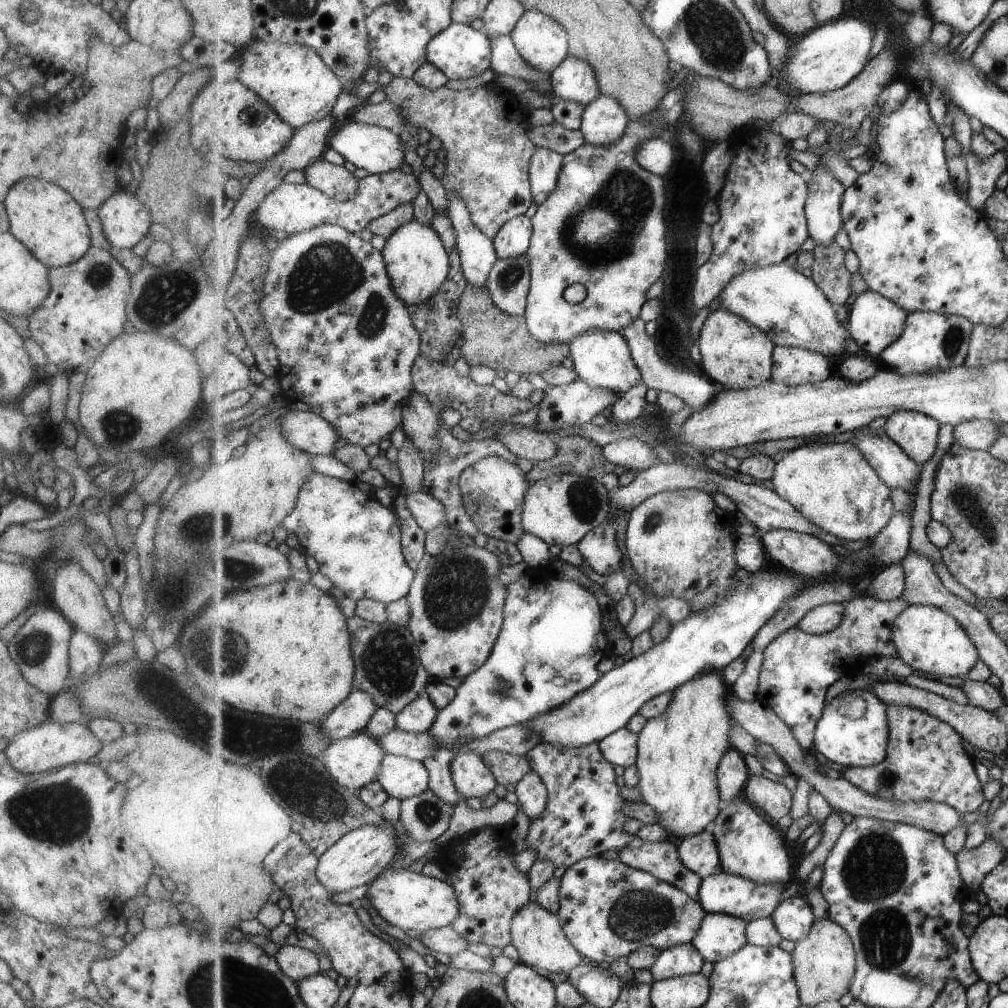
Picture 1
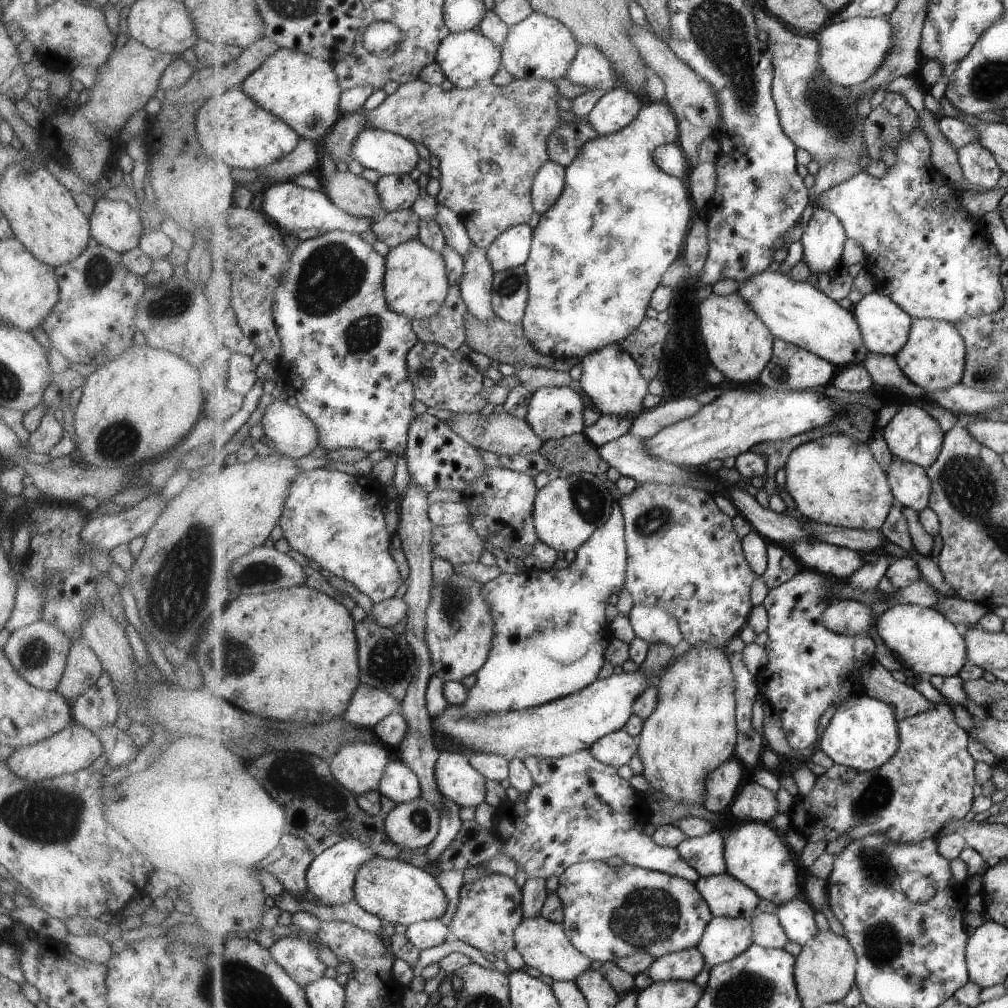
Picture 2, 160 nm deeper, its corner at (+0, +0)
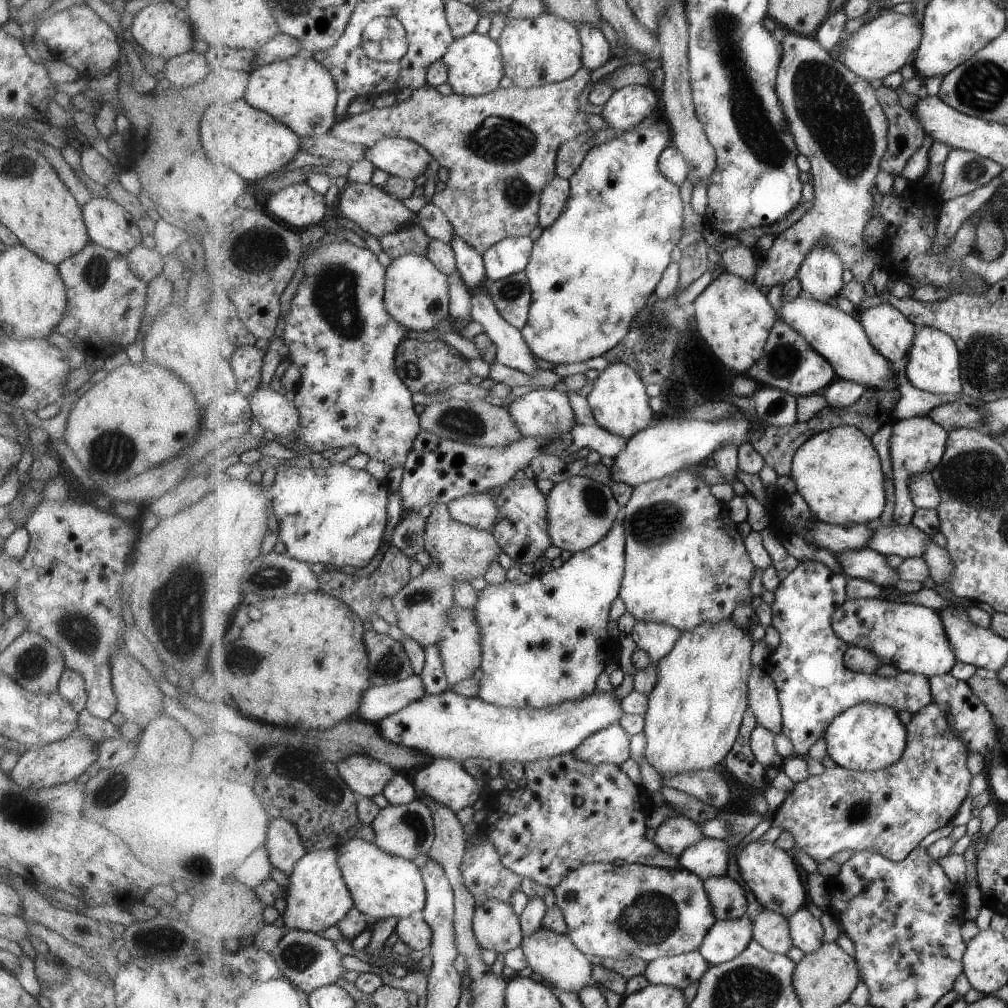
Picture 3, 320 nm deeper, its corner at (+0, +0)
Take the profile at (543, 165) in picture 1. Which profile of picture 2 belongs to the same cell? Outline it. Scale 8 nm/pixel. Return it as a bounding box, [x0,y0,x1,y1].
[532,160,566,213]

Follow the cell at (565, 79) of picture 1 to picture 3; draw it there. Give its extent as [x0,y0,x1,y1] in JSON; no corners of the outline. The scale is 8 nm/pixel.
[577,23,612,72]

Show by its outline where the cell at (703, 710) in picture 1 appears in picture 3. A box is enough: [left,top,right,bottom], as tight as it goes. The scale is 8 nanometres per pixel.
[644,617,754,777]

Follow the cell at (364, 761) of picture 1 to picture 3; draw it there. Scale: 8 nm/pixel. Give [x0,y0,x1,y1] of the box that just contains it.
[338,755,396,798]

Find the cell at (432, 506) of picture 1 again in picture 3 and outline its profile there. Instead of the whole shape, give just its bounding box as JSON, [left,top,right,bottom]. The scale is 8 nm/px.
[448,491,501,532]

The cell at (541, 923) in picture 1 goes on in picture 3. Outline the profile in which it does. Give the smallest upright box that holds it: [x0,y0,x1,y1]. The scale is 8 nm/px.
[521,927,594,994]

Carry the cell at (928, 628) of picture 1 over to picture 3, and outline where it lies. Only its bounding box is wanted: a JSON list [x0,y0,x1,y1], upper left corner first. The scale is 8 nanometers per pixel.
[832,597,958,678]

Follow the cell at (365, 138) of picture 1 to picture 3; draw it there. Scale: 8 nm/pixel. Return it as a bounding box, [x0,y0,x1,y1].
[366,137,434,179]

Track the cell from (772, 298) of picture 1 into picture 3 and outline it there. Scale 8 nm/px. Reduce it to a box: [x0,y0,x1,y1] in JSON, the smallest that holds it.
[777,290,902,389]

